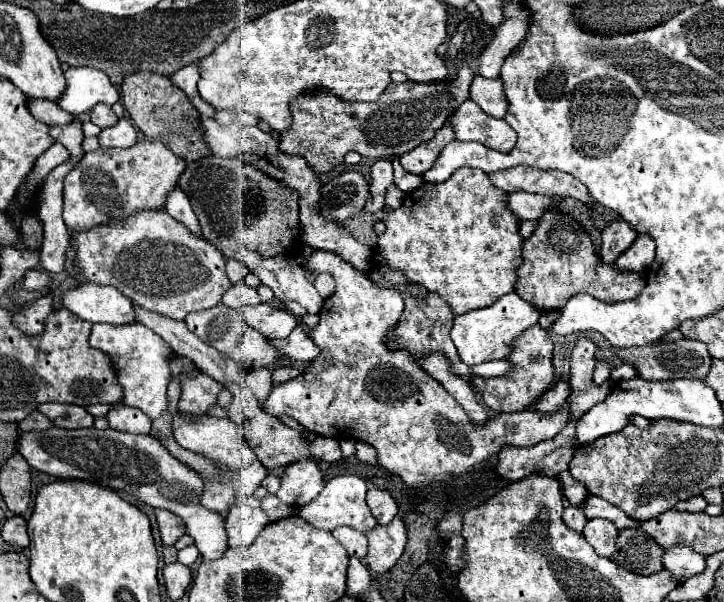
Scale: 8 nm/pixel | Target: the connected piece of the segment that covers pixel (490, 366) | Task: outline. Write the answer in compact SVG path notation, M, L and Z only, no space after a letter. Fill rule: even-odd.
M488 361L488 363L484 363L484 365L480 365L480 367L472 367L472 371L476 373L476 375L480 375L480 377L502 377L502 375L506 375L508 371L512 371L514 369L514 363L510 363L510 361Z

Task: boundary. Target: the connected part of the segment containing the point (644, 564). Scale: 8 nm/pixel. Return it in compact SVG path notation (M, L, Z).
M622 529L616 537L616 549L612 559L634 573L652 575L662 571L662 547L642 529Z

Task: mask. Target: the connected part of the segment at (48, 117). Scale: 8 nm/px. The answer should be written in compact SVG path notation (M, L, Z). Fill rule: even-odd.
M32 99L30 103L30 111L32 115L46 123L46 125L70 125L74 121L74 115L64 111L62 107L58 107L58 103L48 101L48 99Z

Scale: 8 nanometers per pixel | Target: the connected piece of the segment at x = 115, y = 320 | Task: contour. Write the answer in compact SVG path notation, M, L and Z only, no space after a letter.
M84 283L80 287L64 291L64 307L90 323L108 325L132 325L136 321L134 303L122 295L116 287L102 287L96 283Z

